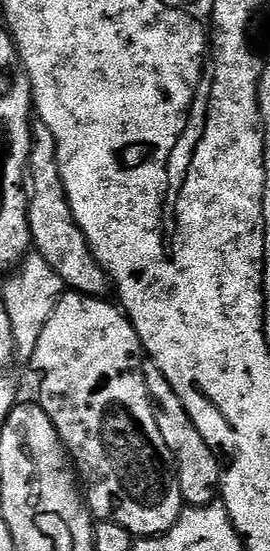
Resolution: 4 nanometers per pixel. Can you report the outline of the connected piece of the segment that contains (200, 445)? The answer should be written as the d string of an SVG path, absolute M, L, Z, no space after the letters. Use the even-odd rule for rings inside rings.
M146 364L141 367L142 375L146 381L146 391L150 397L150 407L152 408L152 416L156 420L156 428L158 429L158 441L164 447L165 453L174 457L174 466L172 462L172 470L178 473L178 482L176 478L176 489L178 495L182 497L186 506L208 506L211 502L219 497L219 486L222 481L223 467L220 465L220 459L215 453L208 448L208 444L200 436L200 432L196 428L196 424L192 424L192 420L188 416L188 412L184 408L184 404L180 400L180 396L176 396L176 392L168 384L168 380L164 380L162 373L153 366Z

